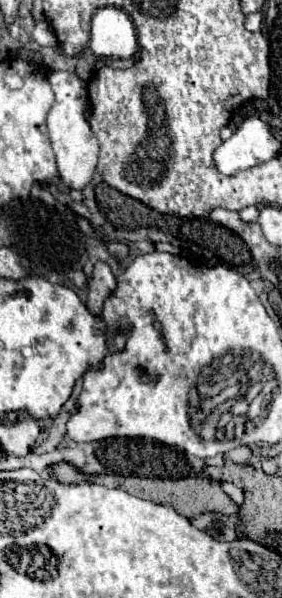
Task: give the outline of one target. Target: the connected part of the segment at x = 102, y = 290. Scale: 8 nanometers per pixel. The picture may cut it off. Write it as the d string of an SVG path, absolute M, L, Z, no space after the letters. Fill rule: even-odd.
M98 261L94 265L94 273L88 281L88 287L90 287L90 291L88 291L88 301L86 303L92 309L92 313L98 315L102 311L102 305L104 305L106 297L116 289L116 275L110 269L110 265Z

